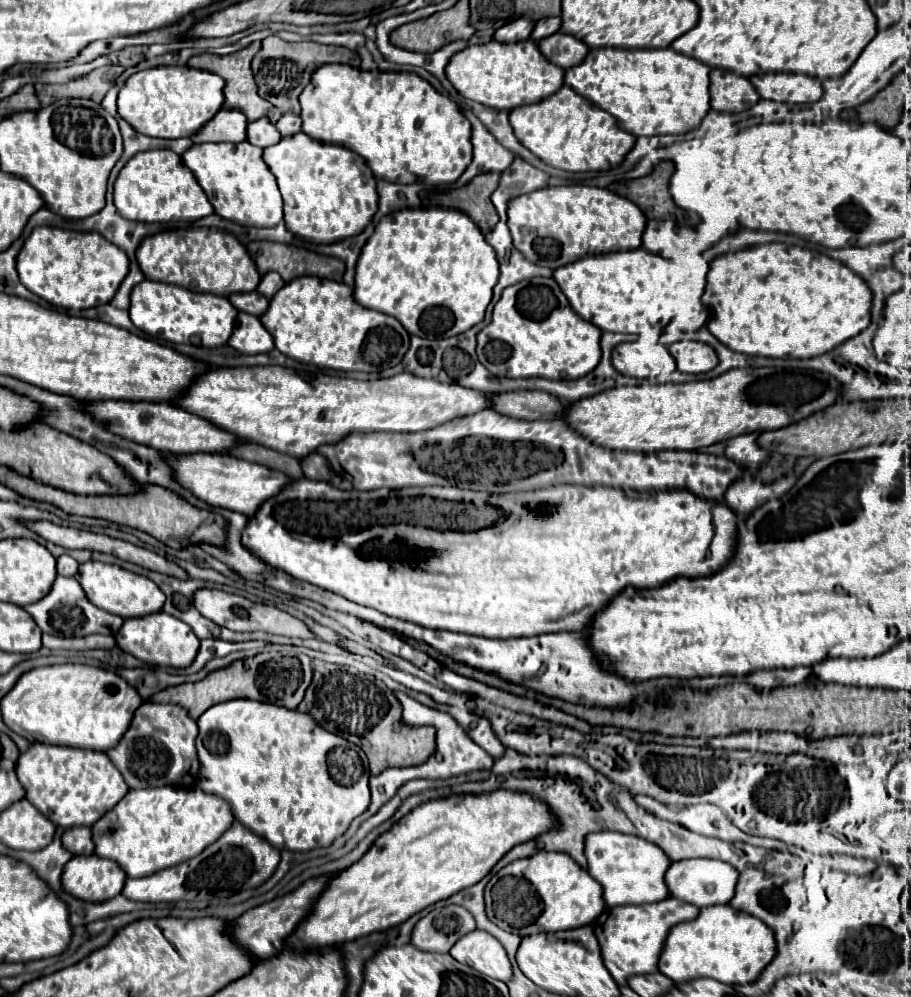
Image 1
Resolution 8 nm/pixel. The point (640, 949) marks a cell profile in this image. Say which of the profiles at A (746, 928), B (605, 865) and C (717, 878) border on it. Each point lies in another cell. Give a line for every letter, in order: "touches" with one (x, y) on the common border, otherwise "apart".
A: touches (668, 935)
B: touches (637, 904)
C: touches (685, 901)

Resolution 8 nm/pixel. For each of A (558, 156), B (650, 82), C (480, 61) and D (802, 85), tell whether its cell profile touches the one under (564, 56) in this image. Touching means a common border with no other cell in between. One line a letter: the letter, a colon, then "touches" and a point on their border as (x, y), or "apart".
A: apart
B: touches (580, 63)
C: touches (547, 58)
D: apart

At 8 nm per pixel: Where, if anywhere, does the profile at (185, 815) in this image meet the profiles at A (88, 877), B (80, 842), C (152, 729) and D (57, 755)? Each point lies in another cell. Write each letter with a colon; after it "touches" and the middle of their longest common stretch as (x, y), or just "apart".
A: touches (113, 860)
B: touches (92, 840)
C: touches (163, 785)
D: touches (111, 808)

